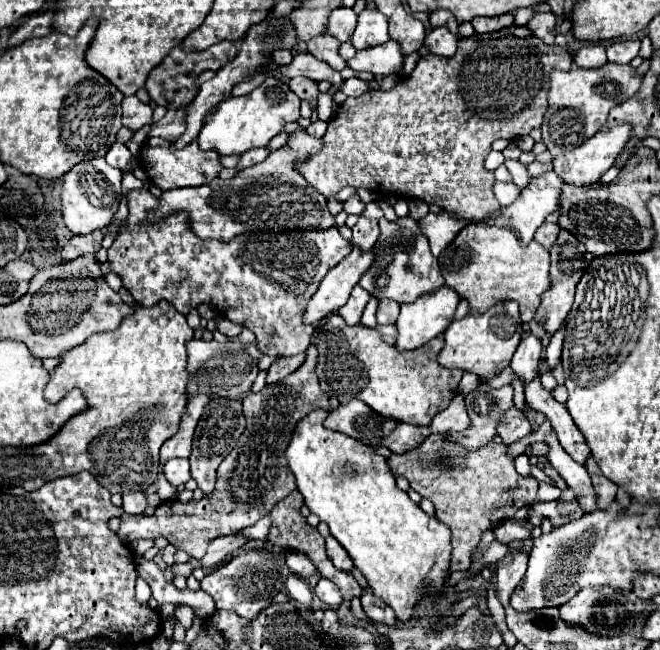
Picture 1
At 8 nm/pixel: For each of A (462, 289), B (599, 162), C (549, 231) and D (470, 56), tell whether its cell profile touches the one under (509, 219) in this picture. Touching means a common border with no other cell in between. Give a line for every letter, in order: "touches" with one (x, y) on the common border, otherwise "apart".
A: touches (511, 230)
B: touches (558, 176)
C: touches (537, 229)
D: touches (492, 213)

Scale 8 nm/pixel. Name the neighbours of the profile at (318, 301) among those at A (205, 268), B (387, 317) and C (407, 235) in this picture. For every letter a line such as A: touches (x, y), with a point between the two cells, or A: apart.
A: touches (319, 285)
B: apart
C: touches (369, 267)

